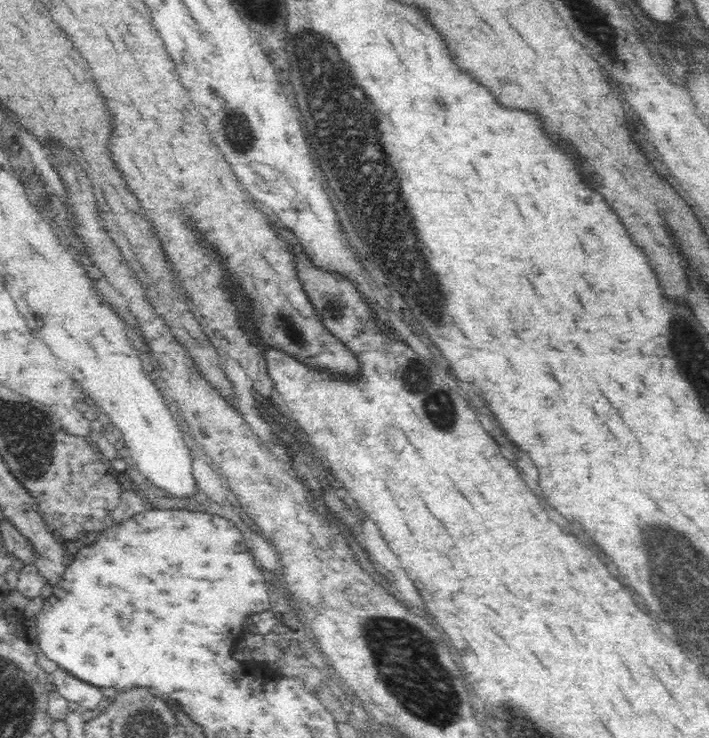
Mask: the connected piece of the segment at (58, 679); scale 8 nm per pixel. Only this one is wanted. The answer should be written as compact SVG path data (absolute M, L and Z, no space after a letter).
M61 667L50 676L48 684L68 701L76 702L80 708L86 708L91 712L97 711L104 704L105 694L101 686L79 679Z

